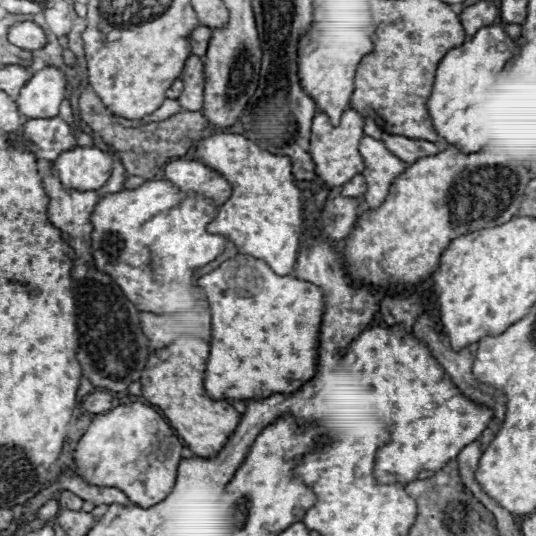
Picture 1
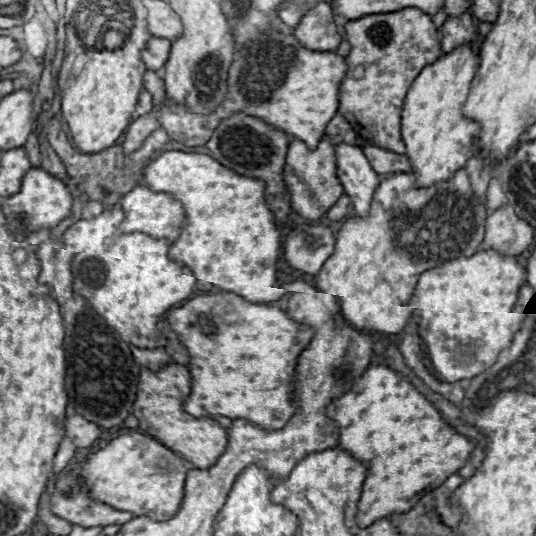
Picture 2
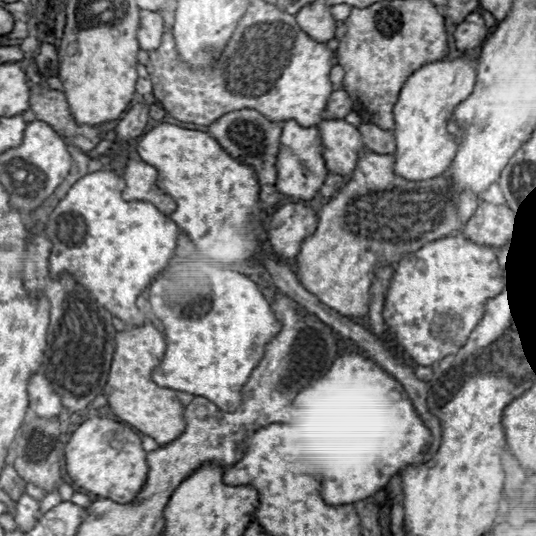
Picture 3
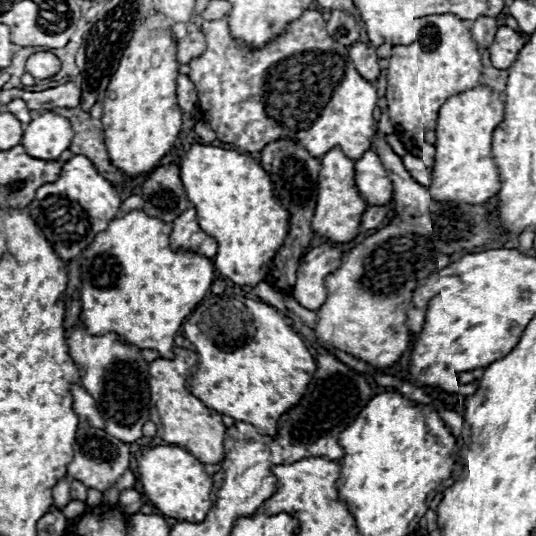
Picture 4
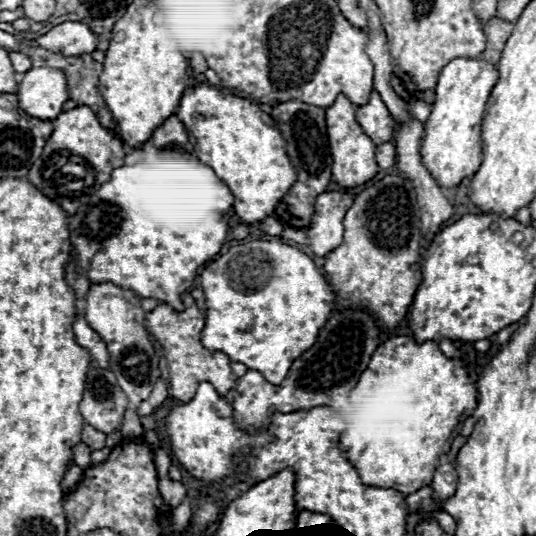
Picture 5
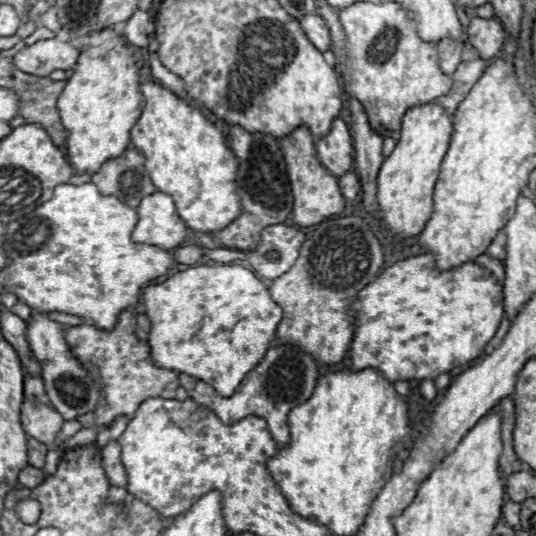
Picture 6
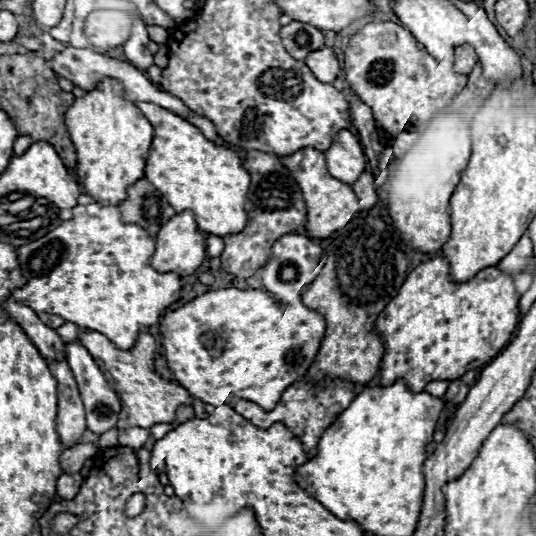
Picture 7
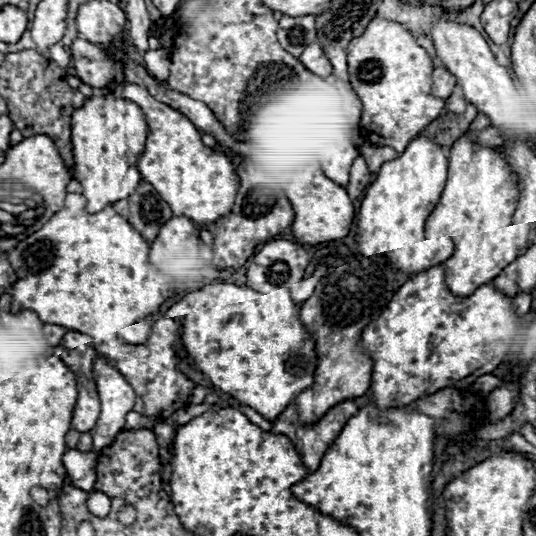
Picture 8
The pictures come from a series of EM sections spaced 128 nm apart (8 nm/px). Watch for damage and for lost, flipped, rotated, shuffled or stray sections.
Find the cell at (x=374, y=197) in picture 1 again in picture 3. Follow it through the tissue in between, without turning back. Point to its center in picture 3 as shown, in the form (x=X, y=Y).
(x=342, y=145)

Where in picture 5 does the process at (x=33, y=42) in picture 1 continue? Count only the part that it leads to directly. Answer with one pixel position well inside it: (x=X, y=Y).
(x=39, y=6)

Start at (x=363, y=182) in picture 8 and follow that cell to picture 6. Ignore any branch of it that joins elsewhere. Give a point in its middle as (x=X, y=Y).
(x=349, y=183)

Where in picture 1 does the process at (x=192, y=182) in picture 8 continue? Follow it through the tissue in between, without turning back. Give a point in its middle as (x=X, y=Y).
(x=264, y=219)

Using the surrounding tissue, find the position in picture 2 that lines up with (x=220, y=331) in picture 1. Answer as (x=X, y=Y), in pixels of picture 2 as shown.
(x=204, y=363)

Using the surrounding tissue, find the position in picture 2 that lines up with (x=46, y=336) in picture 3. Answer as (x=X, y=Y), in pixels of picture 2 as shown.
(x=65, y=365)

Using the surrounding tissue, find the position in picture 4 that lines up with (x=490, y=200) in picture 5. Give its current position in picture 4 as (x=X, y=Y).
(x=493, y=242)

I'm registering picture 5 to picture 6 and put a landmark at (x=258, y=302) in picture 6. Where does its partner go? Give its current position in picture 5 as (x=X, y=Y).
(x=306, y=287)

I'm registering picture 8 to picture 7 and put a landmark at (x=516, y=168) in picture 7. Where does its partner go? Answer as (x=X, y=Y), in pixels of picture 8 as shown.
(x=496, y=178)

